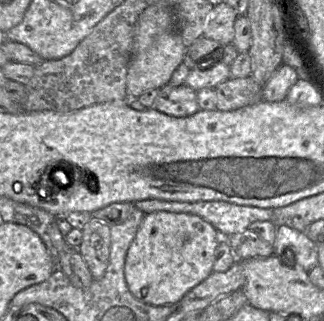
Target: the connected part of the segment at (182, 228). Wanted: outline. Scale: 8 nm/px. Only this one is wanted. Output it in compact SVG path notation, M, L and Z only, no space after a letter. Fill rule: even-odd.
M168 211L145 214L125 260L130 292L149 305L179 302L213 272L215 252L222 239L217 229L198 215Z

